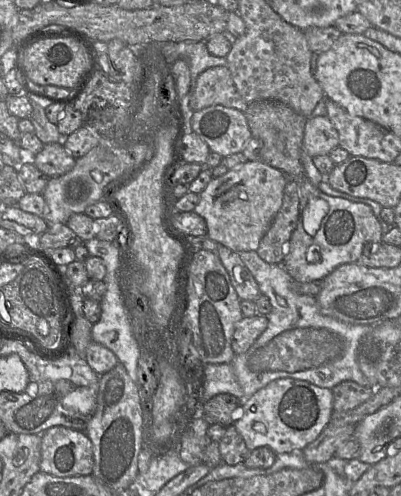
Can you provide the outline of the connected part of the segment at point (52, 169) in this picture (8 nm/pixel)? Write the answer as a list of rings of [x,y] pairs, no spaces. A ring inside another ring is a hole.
[[[61,143],[44,144],[43,149],[33,157],[34,165],[48,178],[69,172],[75,161]]]

